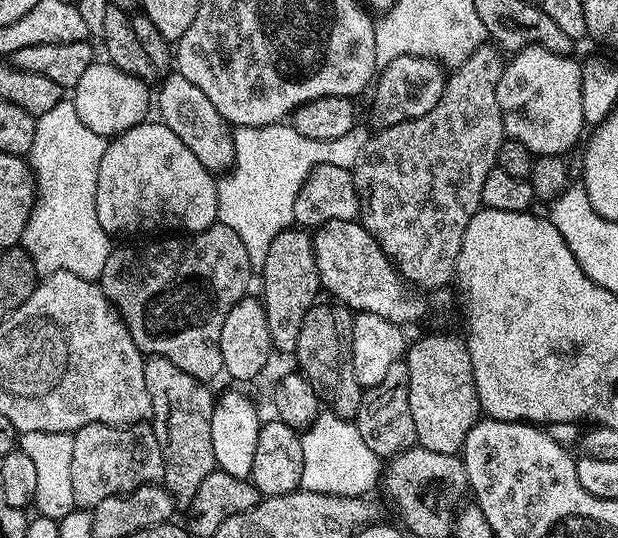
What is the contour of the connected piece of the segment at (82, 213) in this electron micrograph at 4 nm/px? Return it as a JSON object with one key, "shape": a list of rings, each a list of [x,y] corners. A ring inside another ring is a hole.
{"shape":[[[64,98],[61,103],[54,105],[54,109],[50,109],[50,113],[38,116],[33,141],[26,156],[26,162],[34,176],[35,199],[22,240],[25,253],[34,261],[37,276],[45,277],[59,271],[69,271],[83,279],[99,280],[106,265],[106,257],[114,246],[113,240],[104,232],[102,225],[98,225],[96,208],[98,165],[102,161],[102,153],[106,153],[107,148],[105,136],[82,125],[76,112],[76,104],[71,98]]]}

